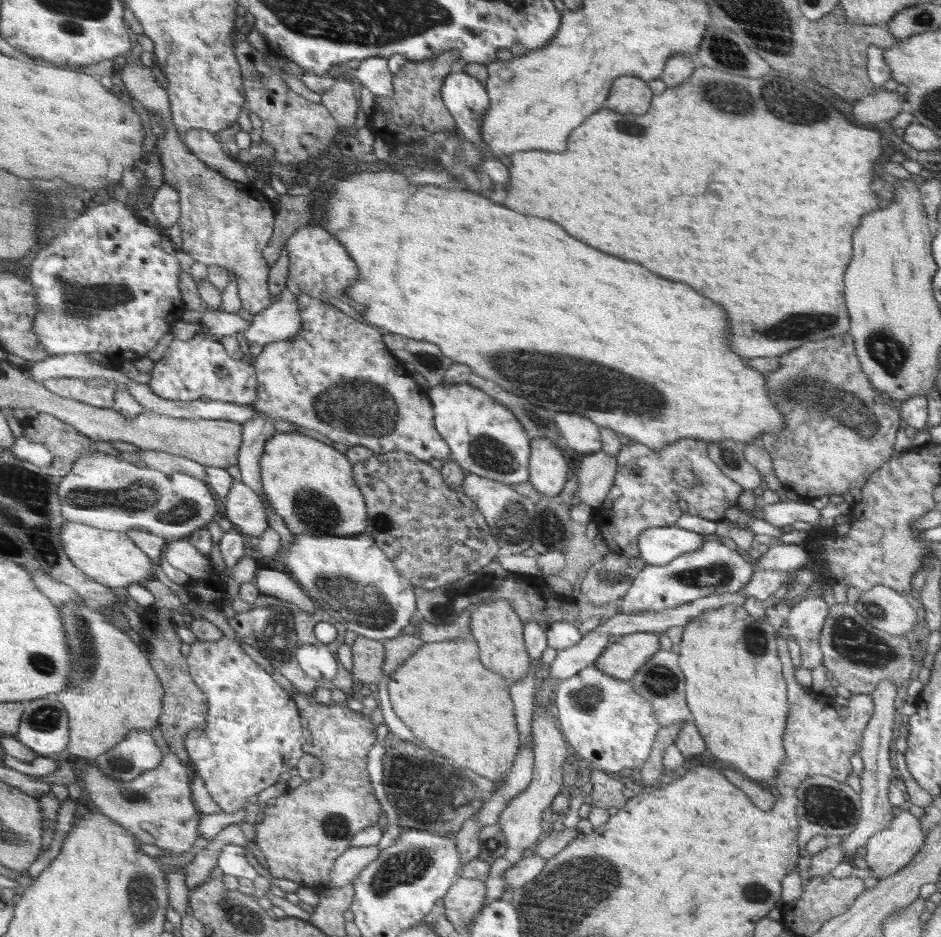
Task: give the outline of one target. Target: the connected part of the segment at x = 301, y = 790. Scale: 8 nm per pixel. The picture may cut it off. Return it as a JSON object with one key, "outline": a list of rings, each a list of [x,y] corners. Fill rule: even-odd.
{"outline":[[[296,692],[294,700],[310,729],[310,744],[306,743],[305,754],[316,756],[322,762],[322,776],[302,782],[295,790],[288,789],[276,799],[274,806],[267,806],[255,824],[255,837],[250,842],[254,842],[257,850],[264,854],[268,870],[274,877],[287,878],[300,887],[320,891],[331,888],[332,870],[336,866],[336,860],[349,850],[354,836],[366,828],[378,825],[382,808],[376,796],[372,796],[372,784],[366,772],[368,752],[376,742],[376,734],[372,732],[372,722],[365,715],[356,714],[347,705],[328,706],[316,702],[309,694],[300,692]]]}

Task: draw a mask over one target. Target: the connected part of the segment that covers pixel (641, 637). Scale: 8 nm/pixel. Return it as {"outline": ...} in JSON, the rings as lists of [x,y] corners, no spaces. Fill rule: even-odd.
{"outline":[[[664,631],[619,636],[615,643],[607,643],[603,651],[594,654],[594,665],[614,678],[631,680],[639,668],[661,649],[658,641],[661,633]]]}

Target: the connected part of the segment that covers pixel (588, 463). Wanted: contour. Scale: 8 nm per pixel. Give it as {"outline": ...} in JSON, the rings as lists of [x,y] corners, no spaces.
{"outline":[[[602,450],[582,458],[576,471],[579,482],[576,495],[580,502],[600,507],[614,482],[616,471],[616,456]]]}

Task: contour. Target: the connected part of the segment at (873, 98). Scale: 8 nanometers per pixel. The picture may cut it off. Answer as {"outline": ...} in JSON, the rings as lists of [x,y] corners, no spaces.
{"outline":[[[876,91],[864,98],[857,99],[852,107],[852,118],[859,124],[889,121],[906,109],[906,95],[900,97],[894,91]]]}

